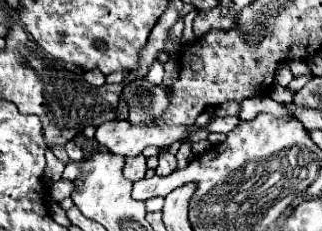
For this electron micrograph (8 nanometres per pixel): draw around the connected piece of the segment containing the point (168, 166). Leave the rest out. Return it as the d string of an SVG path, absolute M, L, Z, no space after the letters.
M171 153L159 155L159 165L157 165L157 169L155 169L157 175L169 175L169 173L173 173L175 169L177 169L177 159L175 159L175 155L171 155Z

